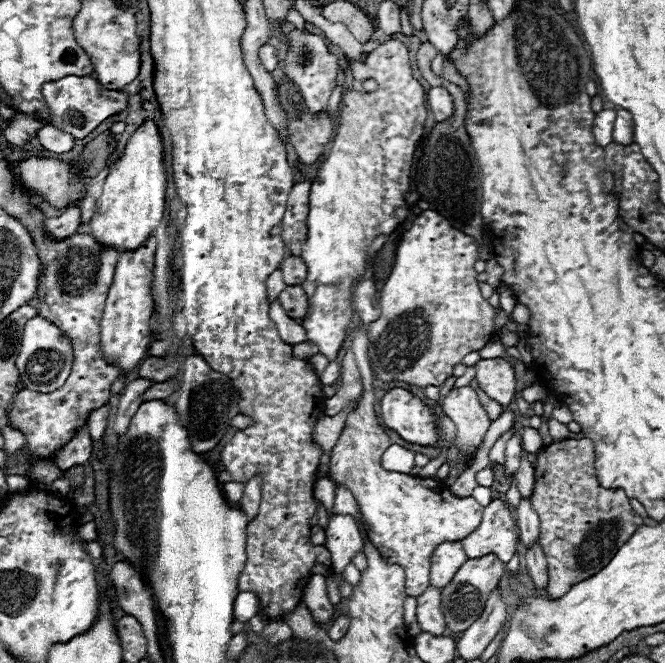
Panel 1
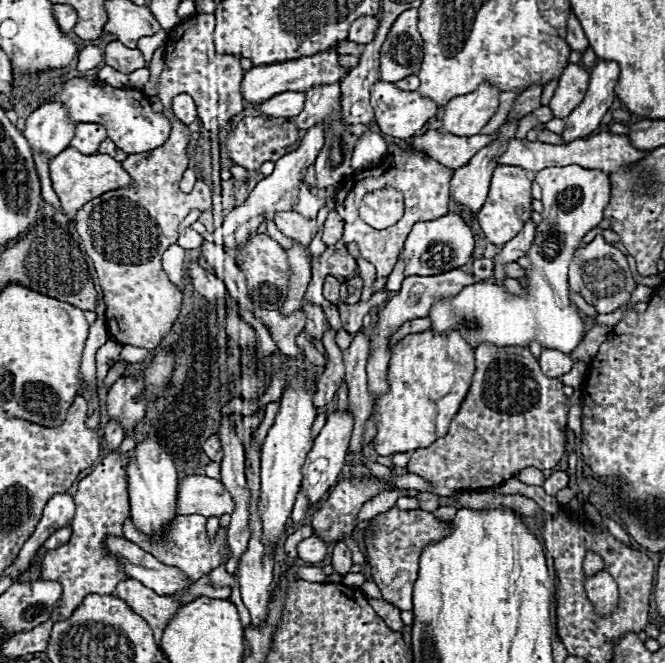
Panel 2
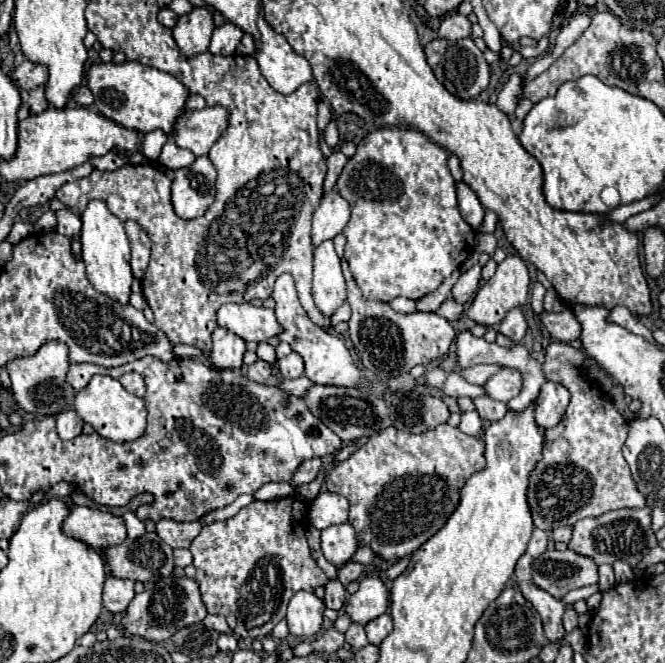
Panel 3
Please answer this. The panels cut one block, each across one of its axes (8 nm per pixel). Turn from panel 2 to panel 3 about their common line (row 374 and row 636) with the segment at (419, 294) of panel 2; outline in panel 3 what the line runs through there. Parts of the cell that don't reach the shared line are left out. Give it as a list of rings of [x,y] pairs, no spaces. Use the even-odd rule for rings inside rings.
[[[382,614],[382,616],[378,616],[366,624],[368,640],[374,646],[378,646],[390,632],[392,632],[392,618],[388,614]]]

